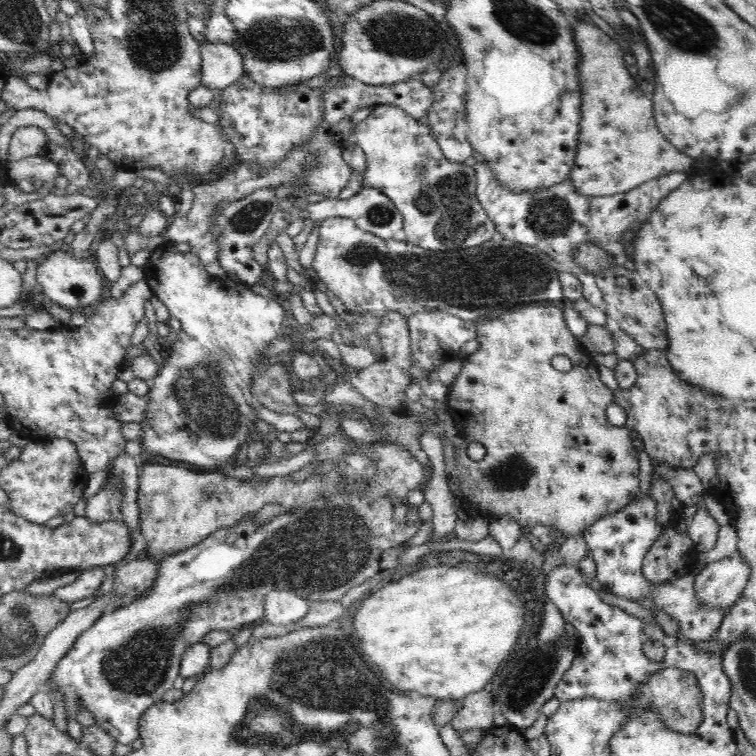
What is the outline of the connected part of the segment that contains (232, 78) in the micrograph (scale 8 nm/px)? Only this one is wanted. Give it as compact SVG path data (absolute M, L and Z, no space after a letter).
M204 43L201 84L214 93L228 89L244 75L242 55L231 43Z

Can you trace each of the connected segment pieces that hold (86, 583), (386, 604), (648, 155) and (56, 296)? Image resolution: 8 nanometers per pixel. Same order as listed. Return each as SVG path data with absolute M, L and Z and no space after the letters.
M104 567L88 568L88 570L82 571L76 582L58 588L53 595L70 603L92 596L104 582L106 573L107 569Z
M434 566L434 568L422 568L412 572L409 576L404 576L398 582L388 582L379 589L374 589L365 595L360 602L358 602L358 610L356 610L356 616L346 620L348 622L348 628L352 624L354 628L354 636L358 638L360 642L360 650L365 658L366 662L378 666L378 670L382 672L384 678L388 678L388 682L394 684L394 688L398 688L403 694L410 692L419 692L421 696L431 696L437 698L438 701L443 700L461 700L468 694L478 692L494 678L498 666L502 664L502 660L508 658L510 650L514 649L516 642L518 642L518 636L522 632L522 626L524 626L524 610L522 610L522 602L524 599L516 598L514 591L510 590L510 586L506 582L502 582L500 578L496 576L486 576L486 574L480 574L480 572L474 572L474 570L458 570L456 568L450 568L448 566Z
M577 20L574 26L574 41L580 53L578 78L582 87L582 112L579 120L579 137L576 162L570 172L575 191L584 196L614 196L620 192L630 192L640 184L667 176L674 172L685 173L695 166L695 158L683 154L661 133L655 121L652 100L644 95L634 77L625 66L625 54L617 44L604 34L599 27L586 20Z
M57 250L45 255L45 259L37 266L36 280L42 286L45 296L70 310L89 310L99 304L102 297L103 279L98 275L97 264L72 257L66 251Z

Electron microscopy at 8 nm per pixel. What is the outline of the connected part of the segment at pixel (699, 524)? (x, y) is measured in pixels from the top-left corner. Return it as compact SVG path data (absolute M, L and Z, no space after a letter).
M706 508L697 509L690 527L686 530L689 538L697 547L698 553L712 551L715 547L721 526L712 518Z

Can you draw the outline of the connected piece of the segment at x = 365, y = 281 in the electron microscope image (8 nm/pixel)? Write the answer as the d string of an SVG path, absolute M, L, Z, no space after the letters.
M340 216L328 217L322 220L318 226L318 246L313 258L311 268L318 278L326 285L326 288L342 301L342 304L347 309L347 315L374 315L380 319L387 313L398 313L406 318L412 317L414 314L423 311L442 310L448 314L456 315L462 320L470 320L476 322L485 322L503 316L505 313L510 313L516 308L524 308L531 304L559 304L563 305L563 290L557 274L558 269L554 266L554 260L545 252L538 250L535 246L526 246L511 240L506 240L502 234L497 232L492 240L483 242L476 248L468 248L468 250L460 250L460 252L438 252L426 250L425 248L408 243L406 240L384 240L370 232L366 232L356 226L356 223L351 218L342 218Z

